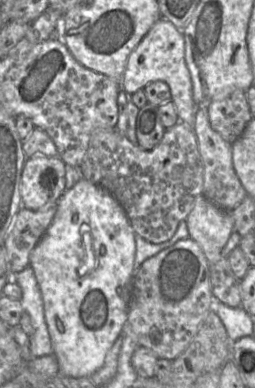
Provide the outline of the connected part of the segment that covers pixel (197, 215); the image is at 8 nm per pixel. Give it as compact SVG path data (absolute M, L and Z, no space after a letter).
M199 195L186 218L188 237L200 245L209 265L221 258L221 251L234 232L230 212Z

